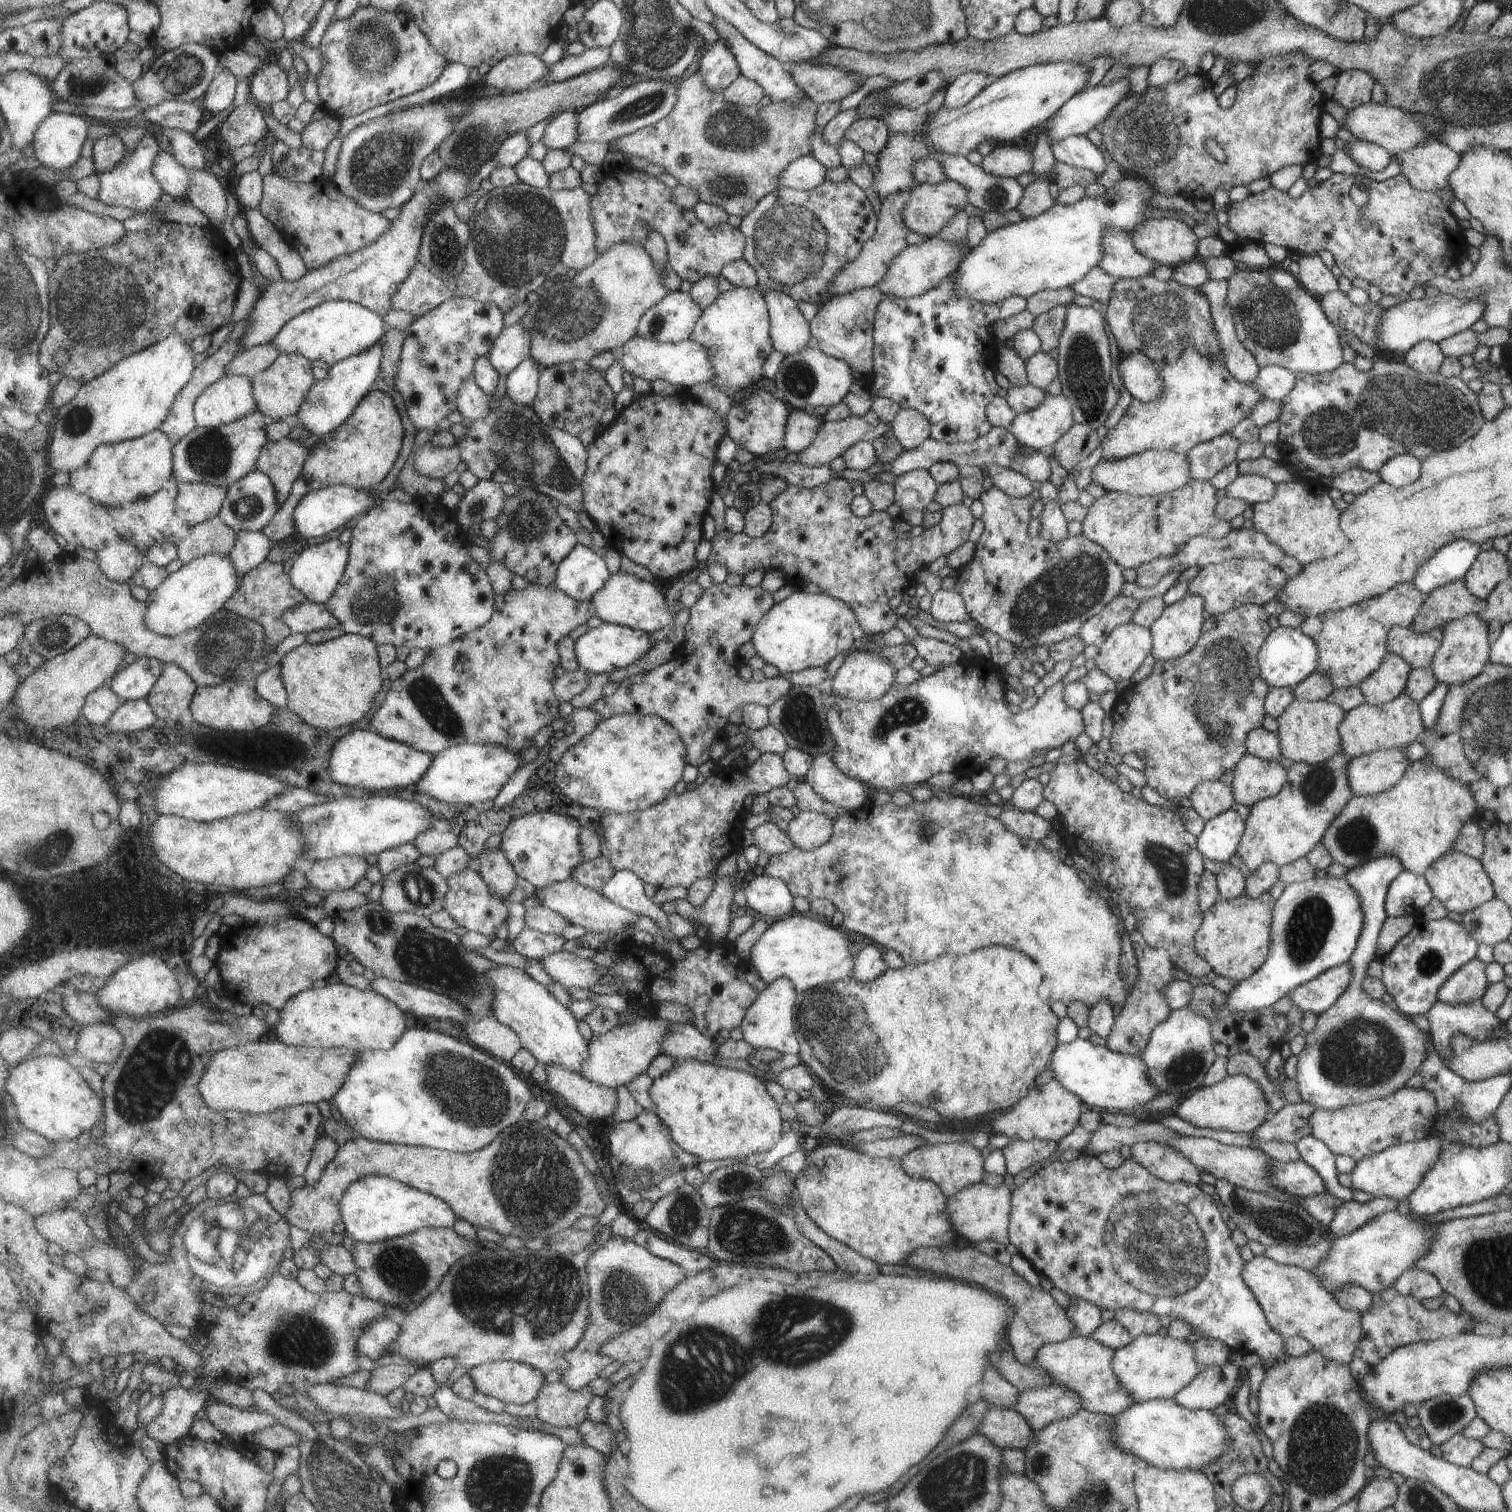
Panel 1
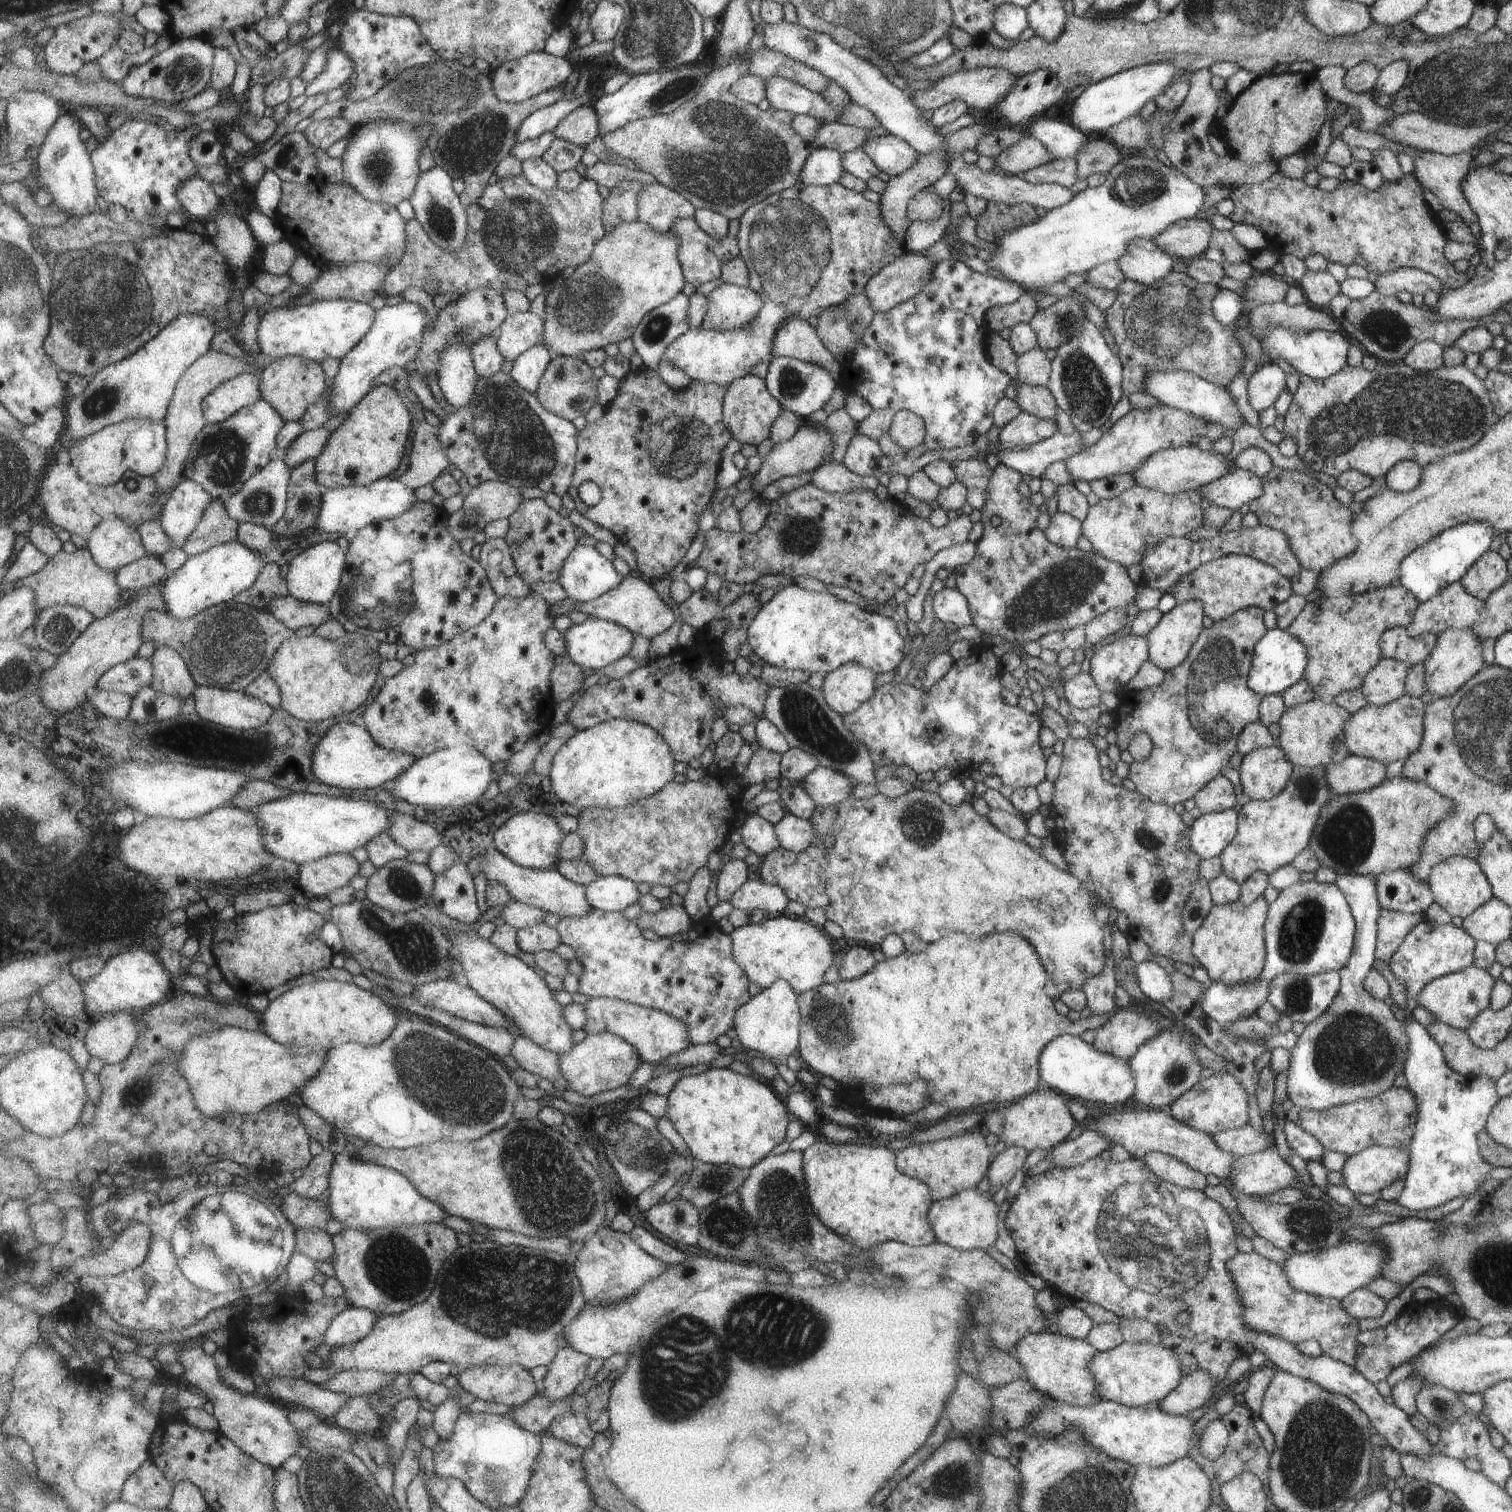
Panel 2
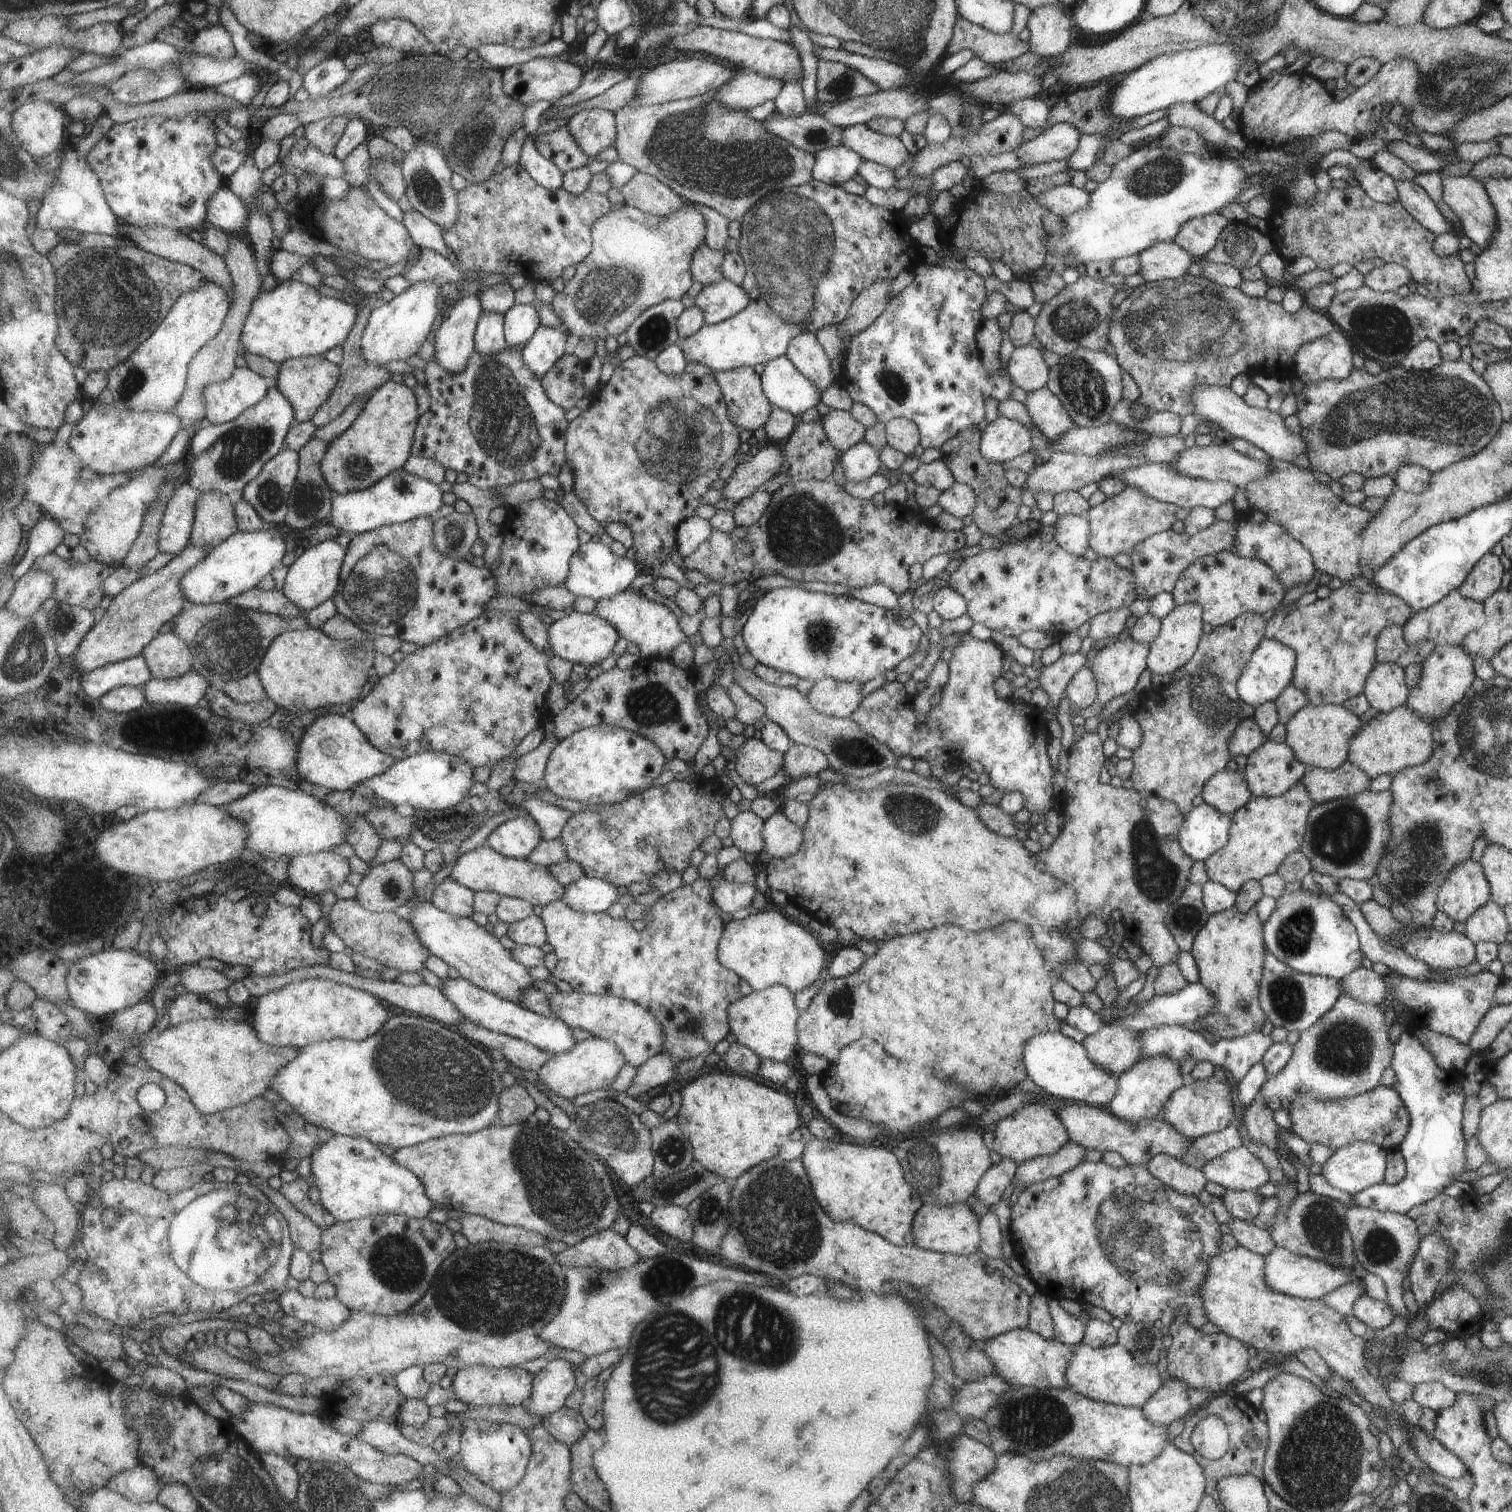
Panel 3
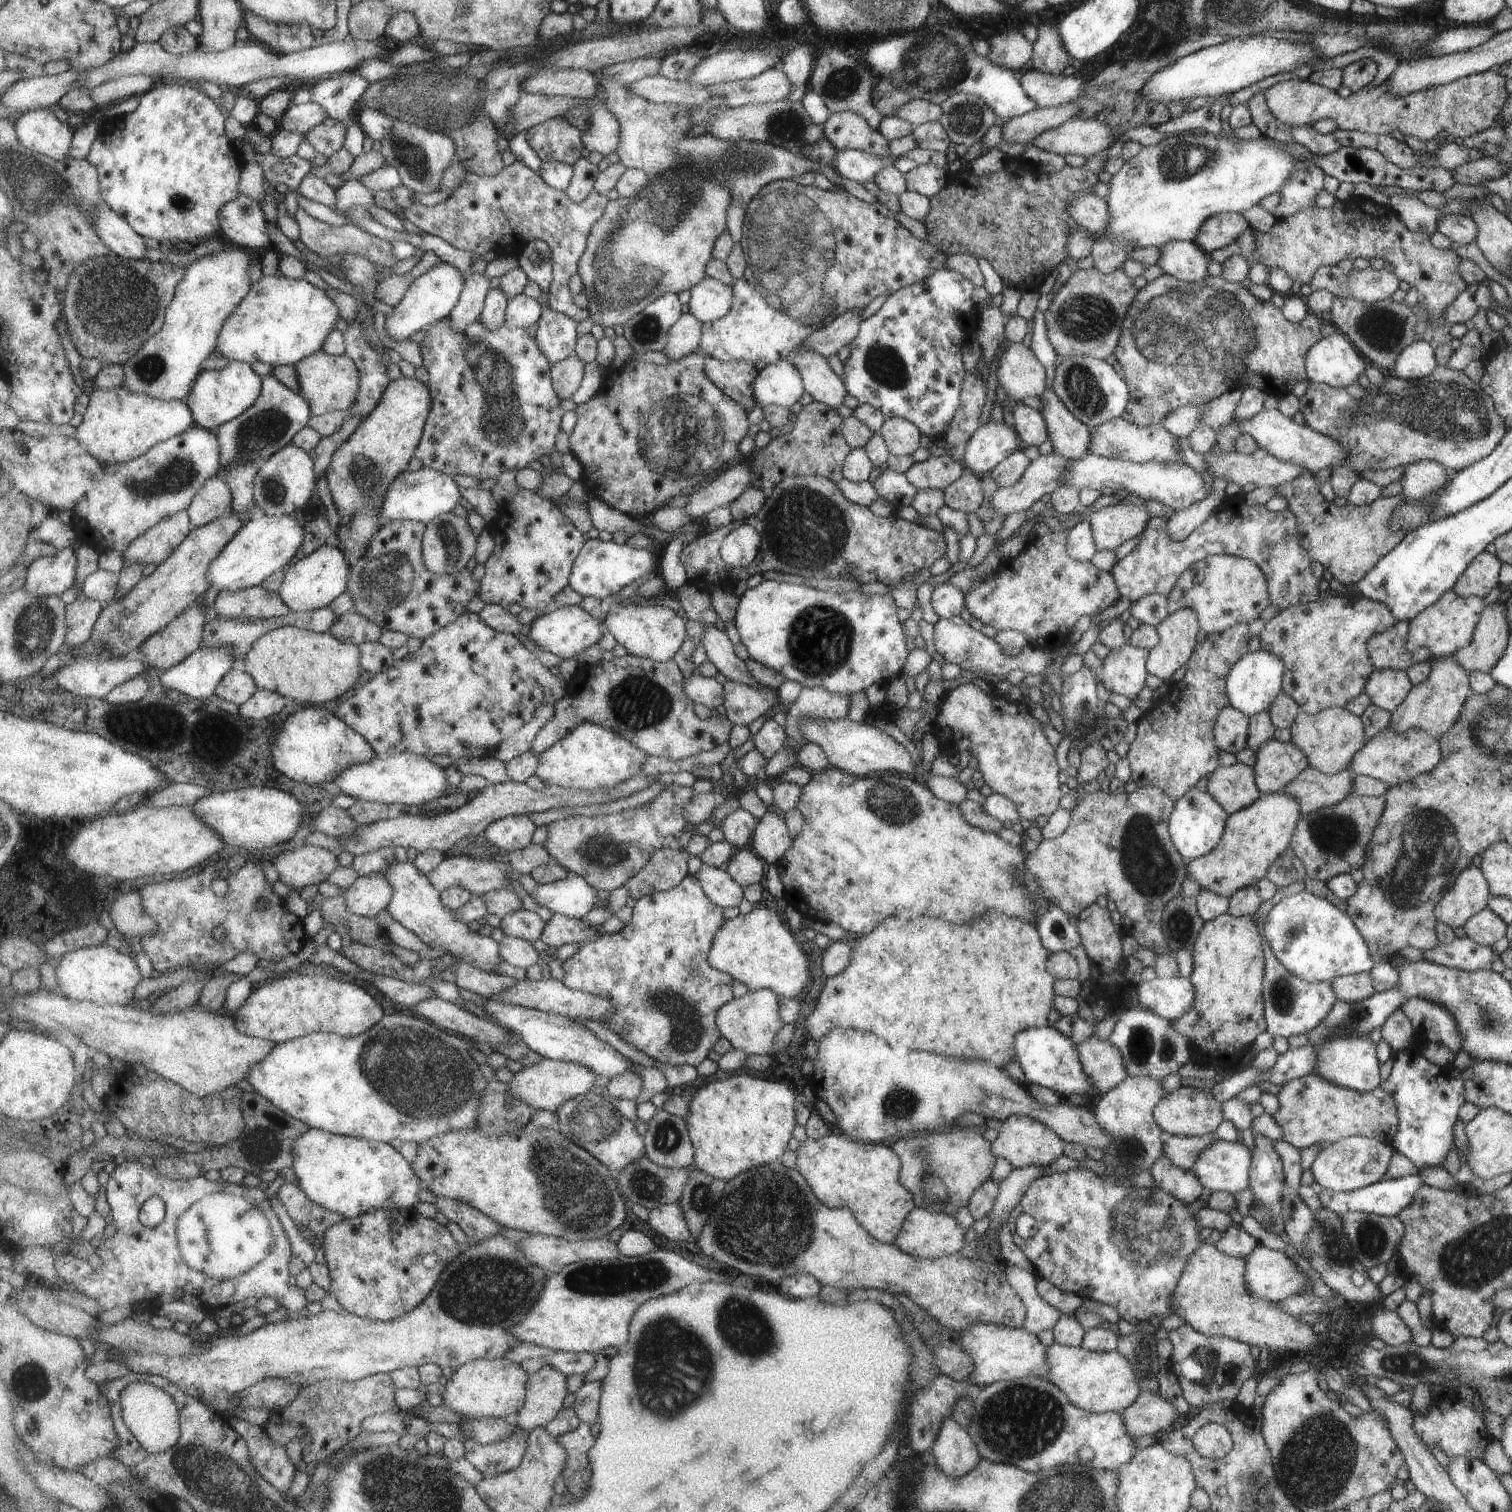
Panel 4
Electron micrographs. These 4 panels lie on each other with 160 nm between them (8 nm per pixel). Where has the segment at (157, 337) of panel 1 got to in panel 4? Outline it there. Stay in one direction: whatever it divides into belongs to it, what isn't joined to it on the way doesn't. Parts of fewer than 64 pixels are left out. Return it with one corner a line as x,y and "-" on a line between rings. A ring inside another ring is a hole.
115,253
91,258
77,266
73,272
62,302
62,312
67,316
73,344
83,354
83,358
96,358
103,365
125,365
134,358
139,350
162,330
166,322
166,313
173,303
179,282
187,274
186,267
175,266
167,262
153,260
123,260
-
109,262
119,262
117,266
107,266

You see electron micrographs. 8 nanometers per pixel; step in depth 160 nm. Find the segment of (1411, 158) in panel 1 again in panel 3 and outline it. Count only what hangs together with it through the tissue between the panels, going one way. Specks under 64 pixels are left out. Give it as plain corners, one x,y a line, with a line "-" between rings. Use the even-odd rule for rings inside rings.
1465,176
1442,178
1442,201
1457,215
1464,236
1481,249
1496,229
1494,206
1481,182

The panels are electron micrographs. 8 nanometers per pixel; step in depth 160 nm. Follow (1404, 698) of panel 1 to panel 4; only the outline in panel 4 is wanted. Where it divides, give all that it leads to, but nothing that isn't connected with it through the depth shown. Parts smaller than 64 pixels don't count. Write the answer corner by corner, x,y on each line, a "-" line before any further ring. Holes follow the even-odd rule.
1385,727
1373,738
1366,740
1362,748
1354,754
1349,770
1355,775
1365,775
1375,780
1381,780
1390,789
1403,782
1413,780
1419,774
1433,770
1441,758
1441,747
1438,745
1438,741
1428,732
1410,728
1397,734
1391,728

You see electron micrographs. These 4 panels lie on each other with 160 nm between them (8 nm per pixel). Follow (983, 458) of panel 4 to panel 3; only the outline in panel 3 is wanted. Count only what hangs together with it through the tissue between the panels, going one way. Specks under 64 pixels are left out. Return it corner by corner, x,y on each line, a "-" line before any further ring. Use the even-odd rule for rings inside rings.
998,416
980,436
980,453
988,463
999,463
1019,456
1031,448
1029,426

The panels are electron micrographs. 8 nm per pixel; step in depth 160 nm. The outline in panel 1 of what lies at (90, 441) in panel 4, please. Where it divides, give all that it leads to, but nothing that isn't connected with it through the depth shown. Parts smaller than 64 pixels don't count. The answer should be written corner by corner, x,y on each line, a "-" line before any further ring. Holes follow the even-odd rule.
159,429
139,438
104,443
91,455
86,465
69,475
69,484
78,493
106,507
136,503
143,497
158,493
174,477
174,446
175,442
169,435

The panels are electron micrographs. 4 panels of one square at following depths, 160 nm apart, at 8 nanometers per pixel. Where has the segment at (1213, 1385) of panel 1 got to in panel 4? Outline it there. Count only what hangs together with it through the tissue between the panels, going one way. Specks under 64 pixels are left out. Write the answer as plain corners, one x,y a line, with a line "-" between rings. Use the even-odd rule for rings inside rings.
1142,1391
1133,1404
1119,1412
1131,1440
1139,1436
1160,1435
1177,1418
1177,1410
1159,1393

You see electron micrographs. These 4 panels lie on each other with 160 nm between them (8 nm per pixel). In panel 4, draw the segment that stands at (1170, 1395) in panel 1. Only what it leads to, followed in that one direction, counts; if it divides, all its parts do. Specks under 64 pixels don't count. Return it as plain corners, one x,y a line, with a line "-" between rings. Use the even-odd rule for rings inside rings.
1051,1344
1046,1347
1047,1380
1063,1391
1073,1406
1092,1413
1120,1412
1138,1398
1139,1385
1130,1363
1116,1350
1093,1352
1081,1347

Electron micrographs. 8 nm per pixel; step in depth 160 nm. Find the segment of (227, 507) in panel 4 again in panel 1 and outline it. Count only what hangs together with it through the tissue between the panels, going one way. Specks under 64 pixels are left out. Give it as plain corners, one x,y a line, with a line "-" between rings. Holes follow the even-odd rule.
217,516
193,526
190,536
178,544
179,560
186,565
208,554
226,557
237,540
238,532

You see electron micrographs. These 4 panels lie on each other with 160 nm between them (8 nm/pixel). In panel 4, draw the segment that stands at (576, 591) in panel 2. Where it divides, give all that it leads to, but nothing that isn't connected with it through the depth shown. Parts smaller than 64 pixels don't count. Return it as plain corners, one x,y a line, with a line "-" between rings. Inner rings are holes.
588,539
571,574
572,588
583,597
595,597
603,600
610,594
617,594
633,581
641,580
643,576
653,576
658,572
661,554
651,548
633,548
627,544
618,544
611,540
603,542
599,539

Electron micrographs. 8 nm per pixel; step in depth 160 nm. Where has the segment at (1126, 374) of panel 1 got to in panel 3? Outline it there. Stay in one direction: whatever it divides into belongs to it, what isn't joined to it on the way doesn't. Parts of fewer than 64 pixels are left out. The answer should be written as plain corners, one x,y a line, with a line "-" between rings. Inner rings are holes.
1195,385
1190,394
1193,413
1202,416
1208,424
1215,423
1219,429
1227,430
1229,434
1238,439
1249,441
1258,446
1269,460
1280,460
1291,463
1298,454
1306,453
1306,445
1299,434
1290,434
1283,425
1281,415
1268,409
1250,407
1243,402
1242,397
1233,393
1229,387
1218,387
1213,385

